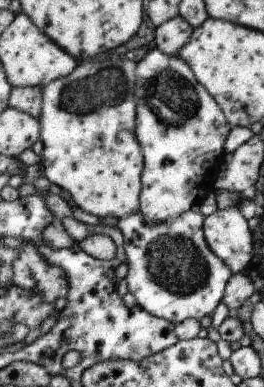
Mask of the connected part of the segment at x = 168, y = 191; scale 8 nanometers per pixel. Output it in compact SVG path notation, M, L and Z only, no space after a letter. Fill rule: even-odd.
M159 49L151 50L140 62L138 62L138 66L136 67L136 96L138 99L137 133L139 133L139 141L143 143L144 162L146 163L142 175L143 189L140 211L150 224L165 223L189 212L189 209L191 209L193 205L199 204L199 202L203 201L209 193L214 193L217 190L215 185L219 177L221 177L222 166L225 165L223 155L226 153L226 141L229 139L233 127L226 118L222 107L215 99L215 96L211 95L211 92L207 91L207 88L198 80L198 76L195 75L194 69L183 58L165 55L165 53Z

